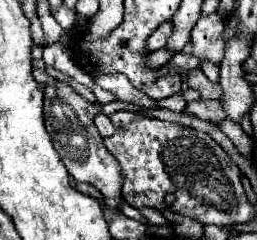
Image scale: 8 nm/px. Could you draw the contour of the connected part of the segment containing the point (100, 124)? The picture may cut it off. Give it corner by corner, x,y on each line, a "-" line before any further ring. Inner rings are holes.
95,116
95,126
102,138
109,137
115,133
115,128
109,120
109,116

